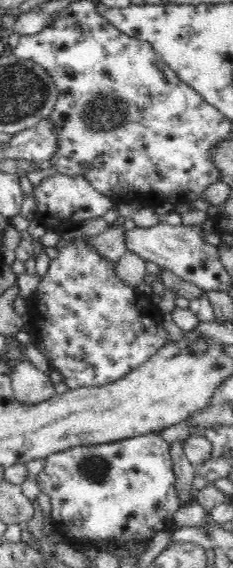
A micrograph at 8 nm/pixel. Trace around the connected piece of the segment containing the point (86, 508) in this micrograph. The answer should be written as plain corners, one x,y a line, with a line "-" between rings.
158,433
141,435
100,444
76,446
53,453
38,475
40,491
47,493
52,505
52,526
65,539
80,539
90,543
111,541
148,542
158,532
173,530
175,513
179,510
179,496
170,455
170,445

